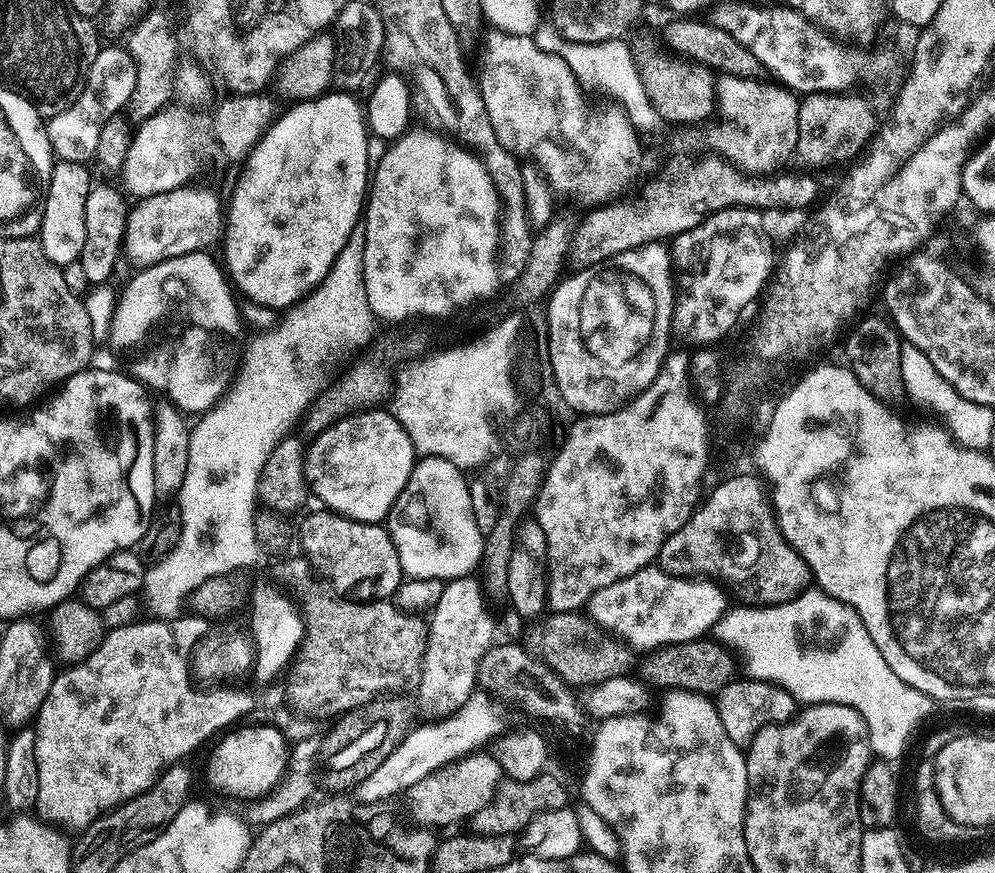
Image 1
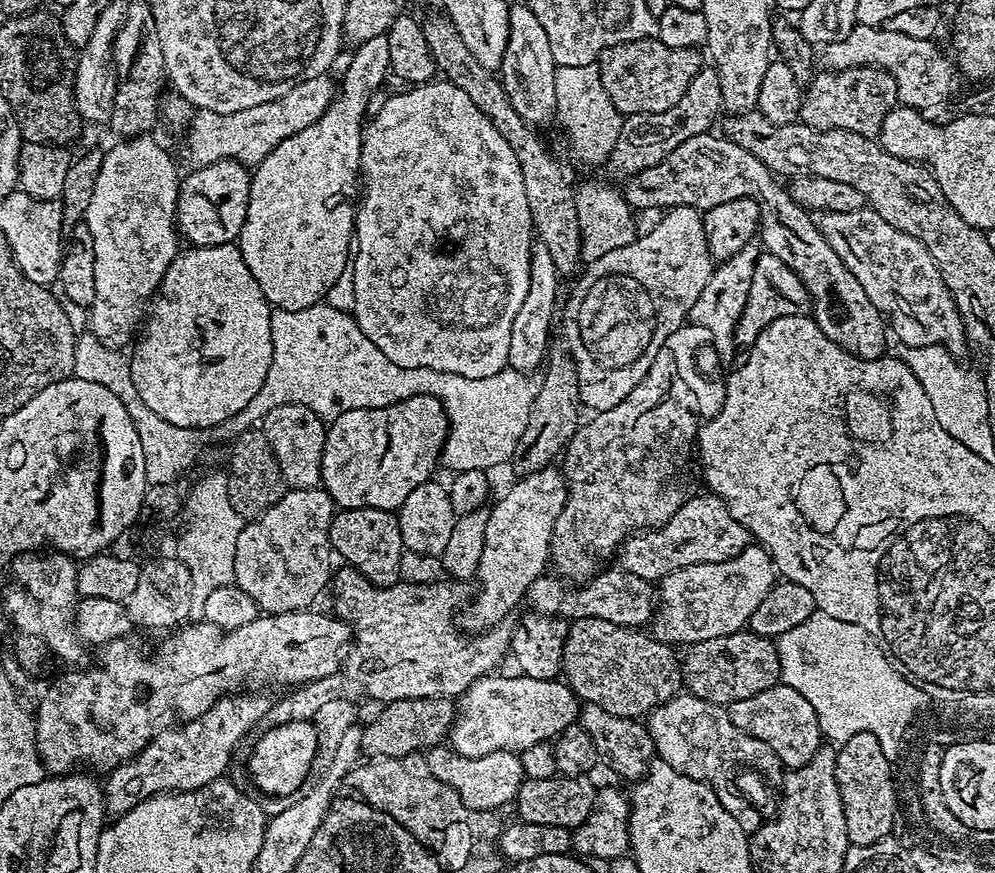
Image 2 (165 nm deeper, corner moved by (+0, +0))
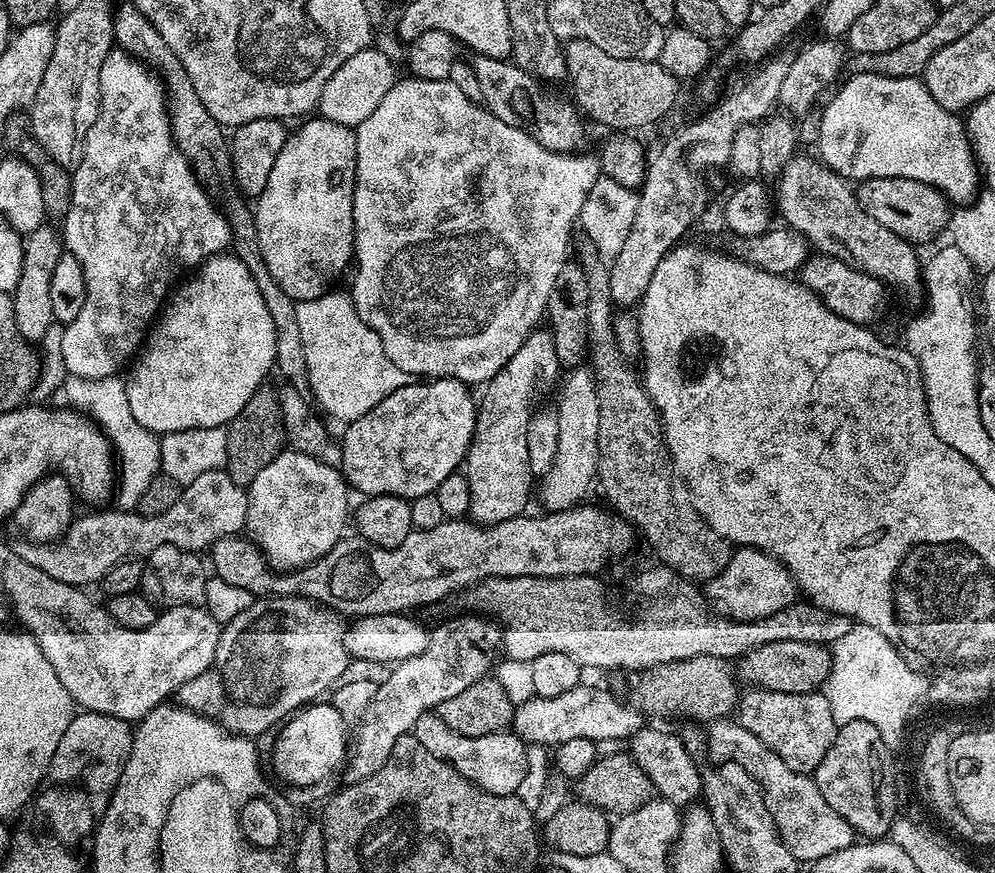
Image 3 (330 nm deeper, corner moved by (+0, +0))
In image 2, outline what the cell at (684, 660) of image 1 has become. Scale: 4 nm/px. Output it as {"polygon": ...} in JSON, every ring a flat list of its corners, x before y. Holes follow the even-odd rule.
{"polygon":[[748,631,706,638,685,651,688,653,682,656,680,679,687,695,727,706,742,702,742,698,754,698,754,694,762,694,762,690,770,690,775,684,781,683,776,640,767,640,756,632]]}

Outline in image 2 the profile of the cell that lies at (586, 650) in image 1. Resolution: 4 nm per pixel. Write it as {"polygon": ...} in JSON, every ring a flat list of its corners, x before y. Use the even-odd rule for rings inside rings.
{"polygon":[[582,618,568,625,562,676,572,693,584,704,602,706,602,710,610,710,610,714,644,718,681,691,681,661,672,652,675,652,673,645,663,644,647,631,623,628,602,618]]}

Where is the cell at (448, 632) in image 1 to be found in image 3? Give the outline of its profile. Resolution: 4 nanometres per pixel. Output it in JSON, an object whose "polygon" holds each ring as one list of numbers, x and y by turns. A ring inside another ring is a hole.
{"polygon":[[573,367,563,377,559,388,560,397,554,405,558,418,558,454,551,470,538,484,538,496,540,492,540,500,548,512,577,507,587,497,584,495,588,487,594,484,598,476,598,396,591,367]]}

